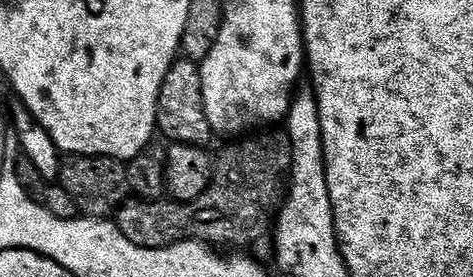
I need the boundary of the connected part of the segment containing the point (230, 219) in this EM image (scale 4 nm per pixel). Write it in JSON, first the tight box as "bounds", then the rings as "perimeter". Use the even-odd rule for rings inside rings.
{"bounds":[115,128,293,260],"perimeter":[[[265,128],[248,136],[238,137],[225,151],[215,158],[213,183],[209,190],[199,196],[199,200],[174,202],[172,200],[144,201],[130,200],[117,209],[115,221],[119,232],[139,248],[148,250],[167,250],[180,242],[204,242],[214,248],[234,246],[234,251],[248,252],[254,259],[265,260],[274,253],[273,236],[275,219],[281,213],[281,207],[293,181],[293,145],[288,133],[281,128]]]}

